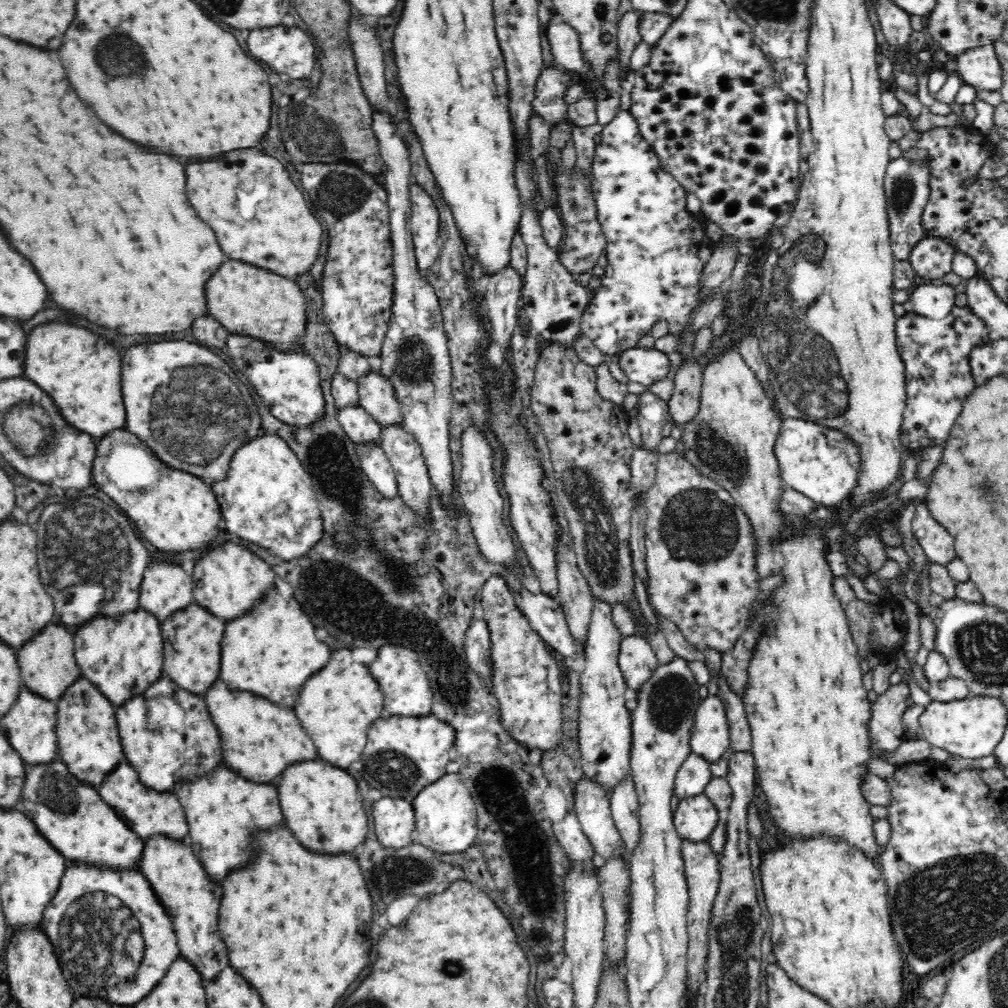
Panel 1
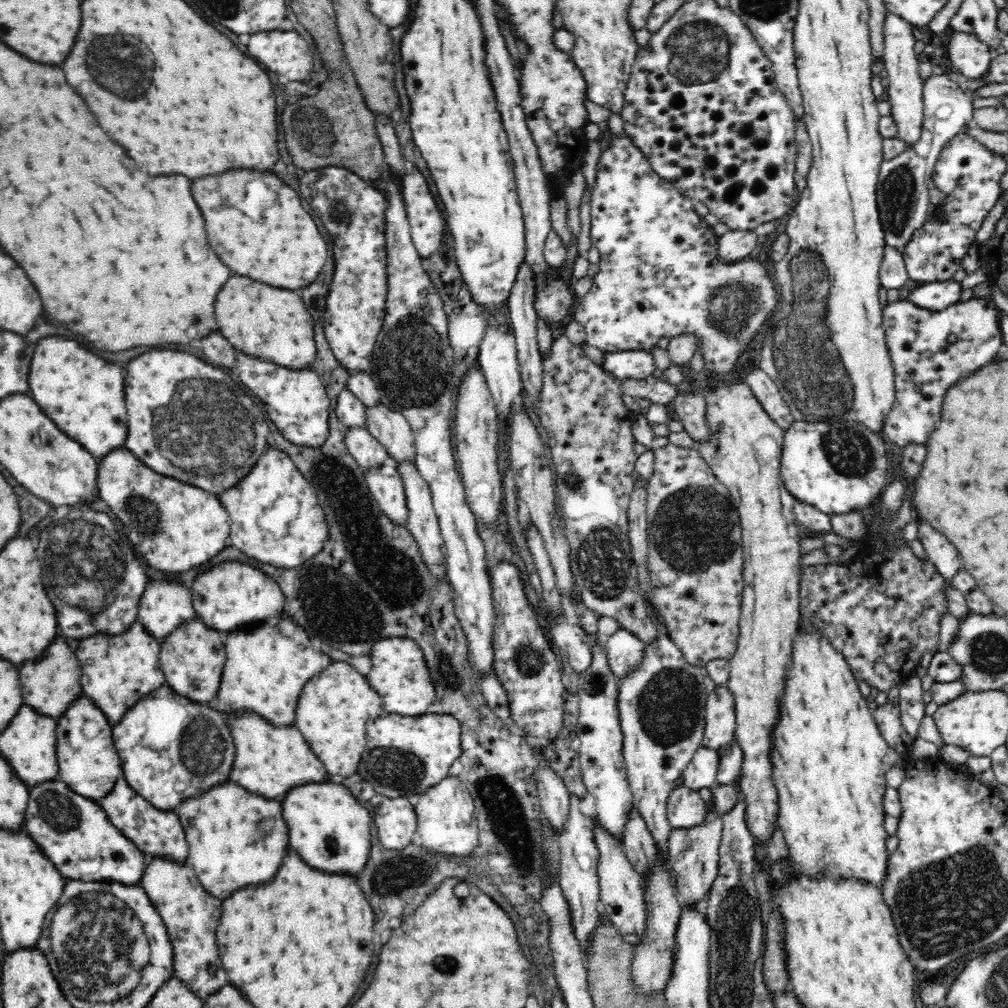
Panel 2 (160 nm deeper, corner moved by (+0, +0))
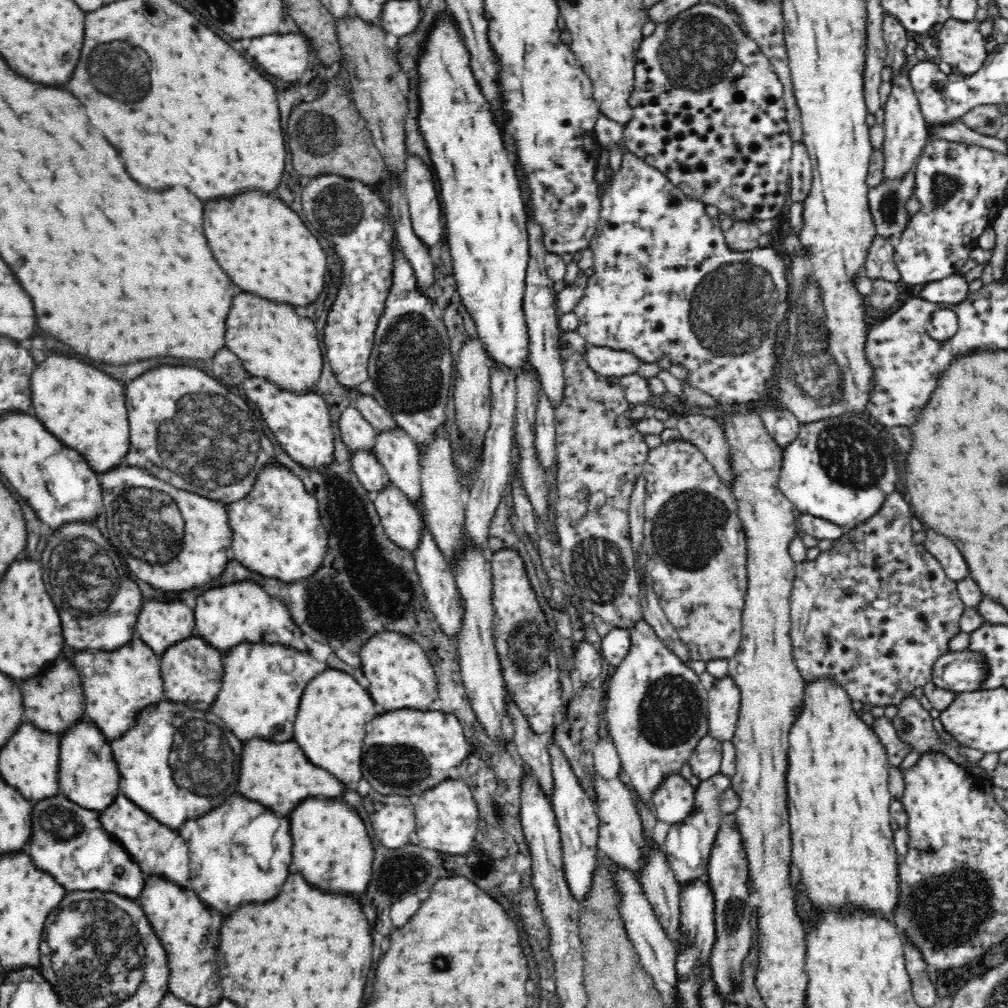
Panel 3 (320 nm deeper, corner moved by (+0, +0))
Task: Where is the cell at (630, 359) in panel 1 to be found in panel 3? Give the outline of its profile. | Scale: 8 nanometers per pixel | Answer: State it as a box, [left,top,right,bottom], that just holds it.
[582,343,642,377]

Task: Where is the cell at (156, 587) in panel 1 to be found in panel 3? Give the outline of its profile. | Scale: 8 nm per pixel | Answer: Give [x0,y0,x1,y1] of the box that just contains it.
[135,597,195,656]

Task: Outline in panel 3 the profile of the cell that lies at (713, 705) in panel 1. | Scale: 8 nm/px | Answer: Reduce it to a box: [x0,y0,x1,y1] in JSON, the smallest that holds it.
[707,674,740,743]

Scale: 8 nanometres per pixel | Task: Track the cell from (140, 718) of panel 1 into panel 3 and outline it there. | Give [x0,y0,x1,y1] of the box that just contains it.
[111,698,242,830]

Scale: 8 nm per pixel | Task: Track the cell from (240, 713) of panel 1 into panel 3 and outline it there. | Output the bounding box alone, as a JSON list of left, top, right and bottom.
[238,740,344,816]

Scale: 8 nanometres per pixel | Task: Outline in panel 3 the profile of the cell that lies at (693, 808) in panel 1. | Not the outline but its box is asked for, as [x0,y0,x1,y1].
[650,771,694,826]

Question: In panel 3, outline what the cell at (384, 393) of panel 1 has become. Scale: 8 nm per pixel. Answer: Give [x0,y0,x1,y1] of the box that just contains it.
[373,426,421,509]

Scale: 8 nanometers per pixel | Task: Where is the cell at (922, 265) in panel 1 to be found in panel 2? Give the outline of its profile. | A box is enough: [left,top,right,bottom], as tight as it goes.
[901,132,1007,283]

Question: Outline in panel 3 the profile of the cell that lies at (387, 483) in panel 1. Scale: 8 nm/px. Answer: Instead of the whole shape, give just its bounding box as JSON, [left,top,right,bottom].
[373,483,424,556]

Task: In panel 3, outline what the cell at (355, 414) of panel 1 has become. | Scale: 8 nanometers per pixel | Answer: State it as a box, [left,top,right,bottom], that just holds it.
[351,451,390,497]

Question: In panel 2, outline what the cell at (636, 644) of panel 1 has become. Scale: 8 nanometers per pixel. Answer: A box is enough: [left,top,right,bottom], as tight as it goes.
[603,628,644,679]

